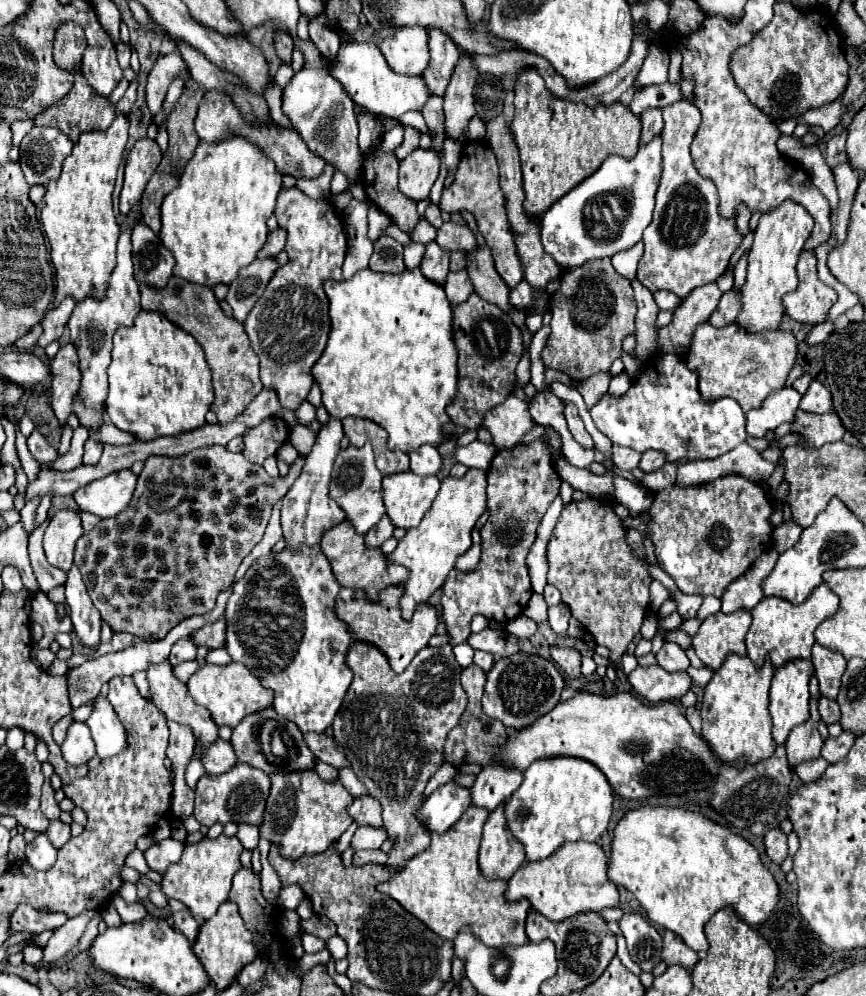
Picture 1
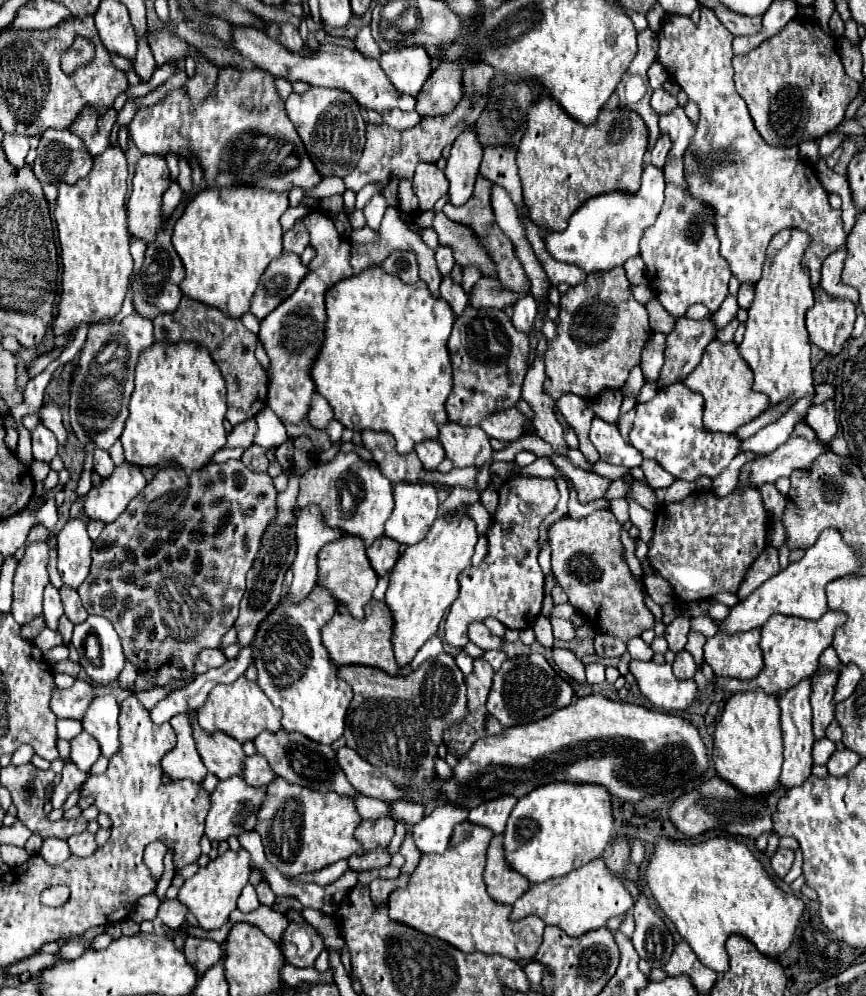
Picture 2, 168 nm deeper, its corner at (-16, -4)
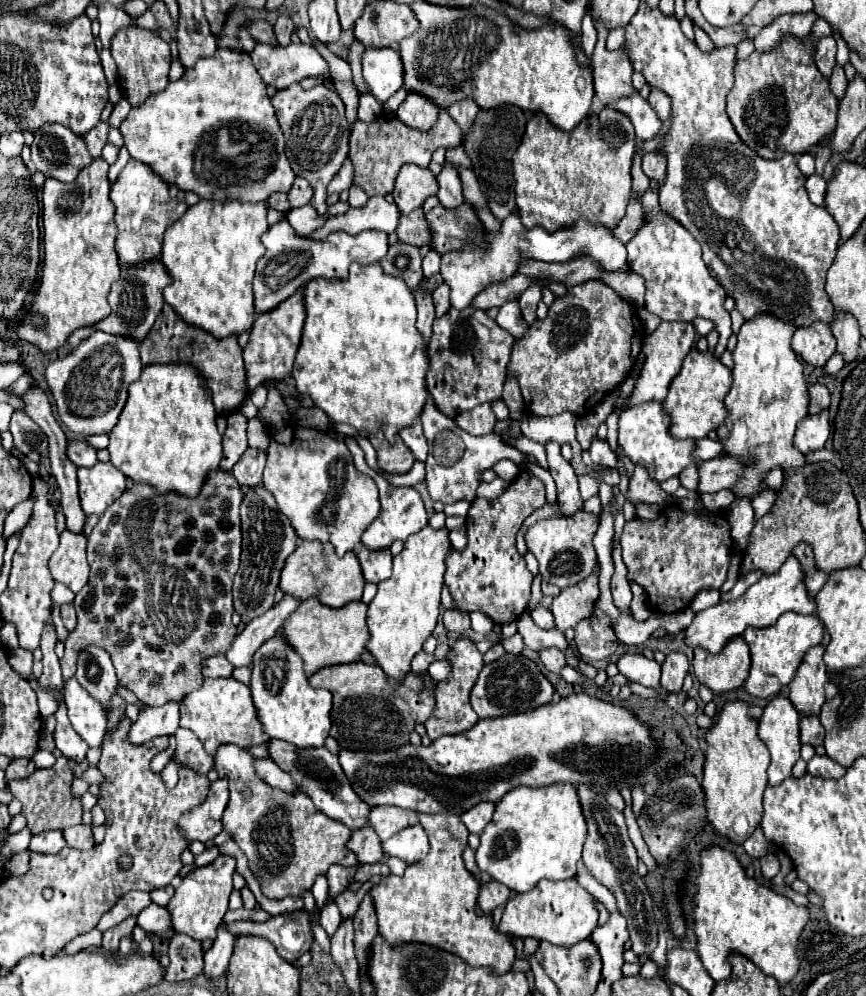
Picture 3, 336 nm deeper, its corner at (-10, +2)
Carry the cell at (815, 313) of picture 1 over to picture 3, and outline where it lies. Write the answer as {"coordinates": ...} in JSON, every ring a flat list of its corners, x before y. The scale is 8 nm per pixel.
{"coordinates":[[812,323,810,327,796,329,792,337,794,351,810,365,826,365,830,355,836,351,834,335,828,323]]}

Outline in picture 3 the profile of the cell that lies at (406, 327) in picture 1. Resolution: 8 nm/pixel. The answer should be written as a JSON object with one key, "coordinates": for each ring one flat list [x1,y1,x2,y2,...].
{"coordinates":[[378,263,358,267,348,279,312,279,304,287,306,295,306,325,302,331,300,349,296,353,292,377,296,389,310,395,332,421,348,423,358,431,384,431,386,439,410,427,422,413,428,399,426,371,430,367,428,345,416,327,416,301,402,279,386,275]]}

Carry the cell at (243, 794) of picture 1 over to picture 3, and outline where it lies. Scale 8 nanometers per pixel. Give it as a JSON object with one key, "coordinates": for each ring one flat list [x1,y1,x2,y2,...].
{"coordinates":[[218,779,210,785,210,793,206,801,196,807,192,813,180,817,178,825,186,839,194,841,210,841,222,831,222,813,228,803,228,781]]}

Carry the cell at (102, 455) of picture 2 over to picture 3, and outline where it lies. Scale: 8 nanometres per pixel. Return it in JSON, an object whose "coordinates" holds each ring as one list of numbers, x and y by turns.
{"coordinates":[[74,441,68,445,68,457,78,465,78,467,94,467,96,459,96,449,88,445,86,441]]}

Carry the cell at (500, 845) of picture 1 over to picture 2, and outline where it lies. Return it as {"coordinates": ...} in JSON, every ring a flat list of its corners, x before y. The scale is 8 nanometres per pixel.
{"coordinates":[[494,837,488,845,484,883,488,887,488,895,502,905,514,905,514,901,530,887,524,877,512,873,512,869,504,869,504,849,500,849,500,837]]}

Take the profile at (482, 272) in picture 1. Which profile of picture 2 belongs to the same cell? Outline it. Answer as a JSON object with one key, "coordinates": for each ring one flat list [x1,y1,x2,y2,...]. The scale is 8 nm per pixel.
{"coordinates":[[436,213,432,229,438,233,438,243,454,251,454,261,458,265,480,265,486,275,496,277,496,273,492,273,492,261,488,261,488,253,484,253,484,247,476,241,476,237,472,237,468,227,450,221,444,217,444,213]]}

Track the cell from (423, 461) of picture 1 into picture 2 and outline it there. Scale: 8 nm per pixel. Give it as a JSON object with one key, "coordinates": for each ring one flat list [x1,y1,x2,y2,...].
{"coordinates":[[430,439,430,441,422,441,420,445,416,445,414,449,424,465,424,469,434,469,442,459,444,459,444,449,438,441]]}

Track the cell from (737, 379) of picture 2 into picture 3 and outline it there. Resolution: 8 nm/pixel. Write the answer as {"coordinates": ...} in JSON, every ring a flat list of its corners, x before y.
{"coordinates":[[692,349,676,379,670,383,668,397,664,399,666,411,670,411,672,417,672,427,670,433,680,439,702,439,710,431,716,431,728,415,728,409,724,405,724,397,728,395,732,383,732,369,720,363,718,357,714,357,712,351,698,351]]}

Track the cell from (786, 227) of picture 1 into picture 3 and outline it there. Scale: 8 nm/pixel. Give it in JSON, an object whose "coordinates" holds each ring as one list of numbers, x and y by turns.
{"coordinates":[[756,315,750,323,744,323,738,333,738,345,732,351,734,359,734,381,726,397,726,407,730,409,728,419,722,429,718,429,718,439,724,443,726,453,738,457,754,457,754,465,744,477,734,485,734,493,740,497,754,497,762,489,762,479,766,471,780,465,786,469,796,469,804,465,804,455,794,447,796,425,808,415,808,385,804,379,804,363,794,355,792,333,796,327,774,319,774,315]]}

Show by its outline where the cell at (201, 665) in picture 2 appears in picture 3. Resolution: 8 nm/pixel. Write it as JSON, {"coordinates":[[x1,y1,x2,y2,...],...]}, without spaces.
{"coordinates":[[214,655,206,661,202,661,202,675,204,677,230,677,232,665,226,661,224,655]]}

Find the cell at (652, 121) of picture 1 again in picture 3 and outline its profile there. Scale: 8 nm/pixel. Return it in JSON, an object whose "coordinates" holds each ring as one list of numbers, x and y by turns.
{"coordinates":[[650,151,650,153,644,153,644,159,642,159,642,169,648,177,652,177,654,181,662,181,664,175,666,175,666,157,660,153,660,151]]}

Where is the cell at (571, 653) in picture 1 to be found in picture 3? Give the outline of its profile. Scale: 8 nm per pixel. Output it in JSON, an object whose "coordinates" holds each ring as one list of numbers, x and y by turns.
{"coordinates":[[542,649,540,659,542,659,544,667,552,673,560,673,562,667,566,667,566,657,560,649]]}

